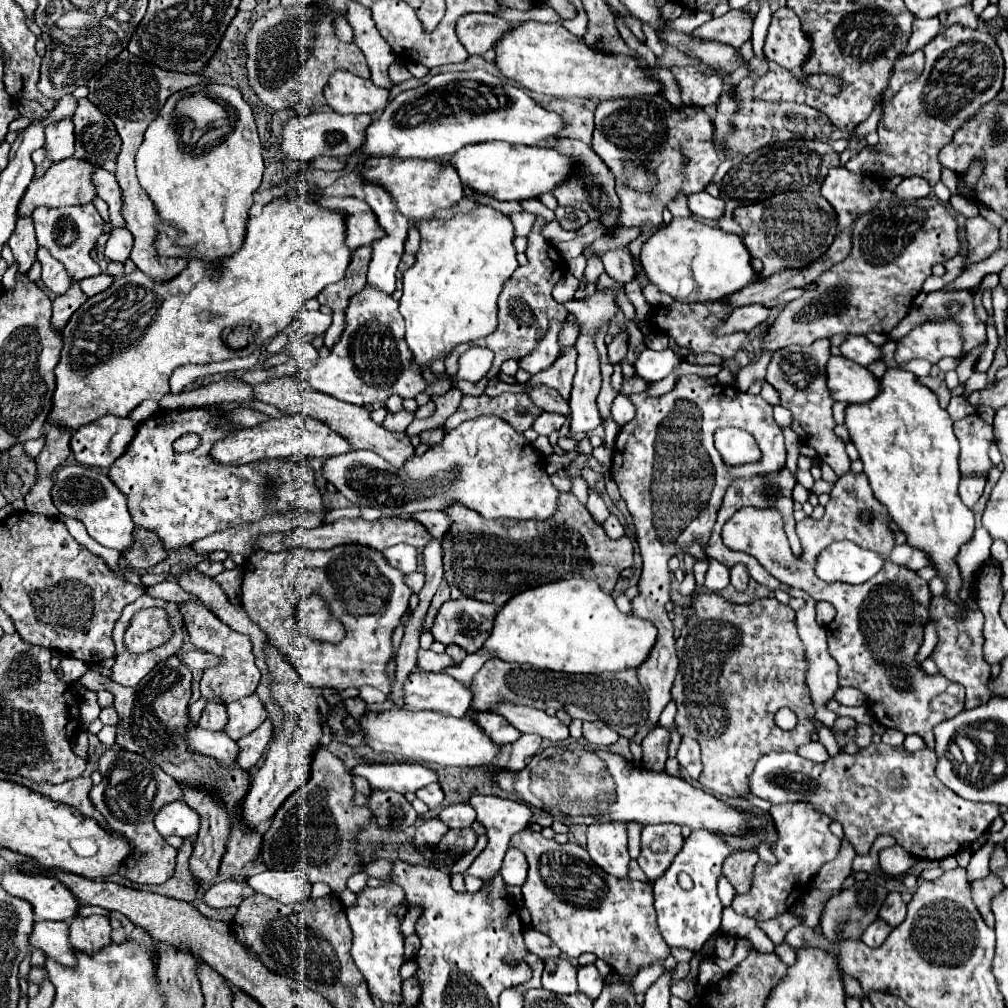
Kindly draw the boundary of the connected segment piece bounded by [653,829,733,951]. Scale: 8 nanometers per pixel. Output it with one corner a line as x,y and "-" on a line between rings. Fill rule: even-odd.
705,829
691,831
691,835
685,839
685,845
677,853
671,867
653,881
653,895
657,907
671,907
681,897
685,897
685,923
659,923
659,931
669,947
685,947
689,951
699,951
699,947
717,931
721,926
723,905
717,894
717,877
722,875
723,859
733,849
727,847
715,833
709,833
-
681,871
687,871
695,883
691,891
683,891
677,883
677,875

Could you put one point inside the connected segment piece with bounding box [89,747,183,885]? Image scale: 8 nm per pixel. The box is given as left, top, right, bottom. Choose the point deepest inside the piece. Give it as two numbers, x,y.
133,790

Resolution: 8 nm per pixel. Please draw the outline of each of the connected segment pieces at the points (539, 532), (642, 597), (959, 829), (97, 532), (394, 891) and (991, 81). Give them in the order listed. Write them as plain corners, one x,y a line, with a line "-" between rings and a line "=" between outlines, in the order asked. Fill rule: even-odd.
561,493
561,503
563,507
559,507
559,515
547,521
491,521
475,515
475,511
469,511
467,507
449,507
451,535
443,537
443,563
451,599
469,597
501,607
507,599
525,589
571,577
593,579
607,595
611,595
619,571
633,563
631,539
609,539
575,495
=
697,375
679,377
677,385
661,397
649,397
647,393
629,395
633,405
637,407
637,415
631,423
621,427
617,441
615,441
615,455
611,465
611,477
615,479
619,493
633,517
633,525
637,531
637,543
643,557
643,573
639,579
639,595
631,601
633,615
645,621
651,621
657,627
657,641
651,649
651,655
639,665
639,681
643,683
647,695
649,695
649,719
653,725
657,725
657,719
663,711
663,707
671,699
671,685
679,669
679,659
675,651
675,629
671,619
667,617
665,605
671,601
671,583
669,583
669,569
667,561
669,557
677,553
687,553
695,559
707,559
707,543
713,531
713,525
717,521
717,511
721,507
725,491
731,487
735,479
751,479
755,475
769,475
779,473
785,467
785,445
783,445
783,431
773,419
773,407
767,405
761,395
747,395
731,385
707,385
-
719,427
739,427
749,431
763,451
763,459
757,465
743,465
743,467
723,467
719,453
713,447
713,431
=
871,743
859,753
837,753
825,763
809,761
797,753
767,753
759,759
751,775
751,793
771,801
781,803
807,803
815,811
829,815
839,821
845,831
845,839
855,847
857,855
869,855
873,841
879,835
891,835
899,847
917,859
943,859
955,855
965,841
975,841
983,831
987,831
995,817
1001,815
997,803
973,803
959,797
955,791
945,787
937,775
937,755
931,749
919,753
907,753
903,747
889,747
885,743
=
69,465
59,469
51,495
59,513
79,519
85,525
87,533
103,547
111,547
123,553
133,543
131,533
135,525
127,511
127,497
99,469
83,465
=
395,883
377,889
367,887
363,893
357,895
357,907
347,909
347,919
353,931
351,957
357,969
363,973
371,995
391,1005
401,1003
399,967
403,963
403,935
399,933
399,923
405,917
407,909
409,905
405,901
403,889
=
951,25
943,29
931,43
923,47
925,53
925,69
919,75
917,81
907,83
899,89
899,93
883,105
883,121
877,127
879,143
875,145
877,153
869,153
869,149
863,149
857,157
853,157
845,167
855,173
863,175
883,175
883,179
903,175
903,177
923,177
929,181
929,185
935,185
939,181
941,169
937,169
937,155
939,151
951,143
953,133
967,123
985,103
993,101
997,93
1001,91
1003,83
1003,57
1001,51
991,39
989,33
971,29
965,25

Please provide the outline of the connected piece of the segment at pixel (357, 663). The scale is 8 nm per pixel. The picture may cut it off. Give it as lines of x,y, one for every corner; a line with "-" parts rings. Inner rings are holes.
355,543
339,545
323,551
309,549
287,549
279,553
255,551
245,563
241,607
247,615
257,621
257,625
269,635
269,641
277,647
281,655
297,669
297,673
313,687
335,687
339,691
347,687
371,685
383,693
389,693
389,681
385,675
385,663
391,659
391,637
401,617
409,607
413,591
405,583
405,573
395,569
381,551
371,547
359,547
-
307,595
319,595
331,607
331,615
343,625
345,639
339,643
325,643
301,635
301,627
295,617
295,603
303,601

